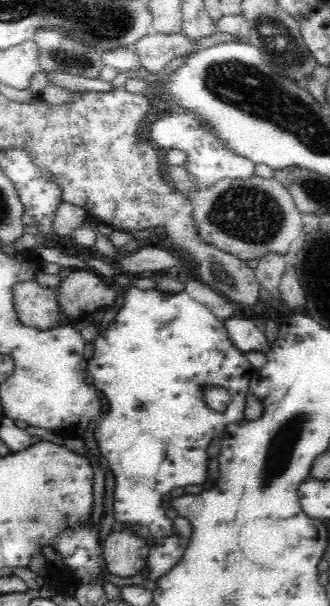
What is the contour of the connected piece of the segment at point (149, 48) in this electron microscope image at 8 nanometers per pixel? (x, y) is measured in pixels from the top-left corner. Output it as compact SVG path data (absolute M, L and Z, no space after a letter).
M149 32L132 46L140 60L141 67L150 73L162 71L174 57L190 55L196 49L196 41L184 37L181 33L161 35Z

